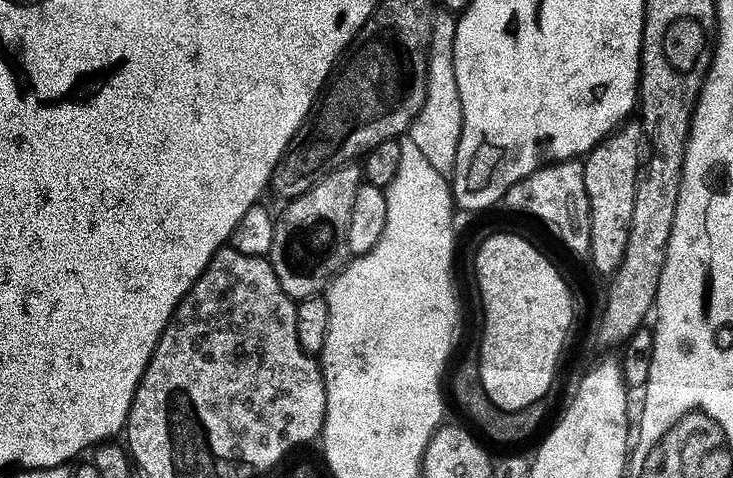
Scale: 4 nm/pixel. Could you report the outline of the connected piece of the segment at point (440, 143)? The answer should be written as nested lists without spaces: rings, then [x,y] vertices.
[[[437,31],[432,38],[432,50],[428,56],[428,93],[426,102],[412,123],[410,139],[429,160],[430,166],[442,175],[451,177],[458,162],[458,146],[462,142],[462,98],[458,94],[458,74],[454,74],[453,33]]]

